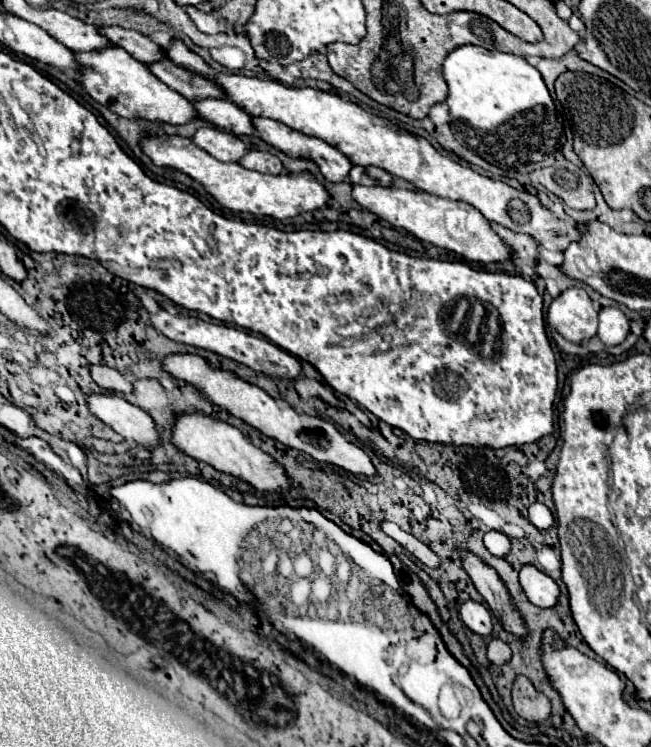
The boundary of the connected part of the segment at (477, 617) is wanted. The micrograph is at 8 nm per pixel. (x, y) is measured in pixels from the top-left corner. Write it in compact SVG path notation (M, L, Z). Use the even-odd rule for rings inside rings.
M465 600L459 608L459 616L465 622L465 626L469 630L473 630L475 634L481 634L481 636L491 634L491 628L493 628L491 614L483 604L479 604L475 600Z

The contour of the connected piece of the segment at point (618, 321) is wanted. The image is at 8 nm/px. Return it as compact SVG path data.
M603 308L599 312L599 332L597 336L607 346L621 344L629 334L629 318L619 308Z

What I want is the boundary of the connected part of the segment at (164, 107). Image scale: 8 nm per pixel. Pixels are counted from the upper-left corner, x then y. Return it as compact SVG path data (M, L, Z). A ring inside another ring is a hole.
M107 48L107 52L75 52L75 56L79 56L79 64L83 64L81 86L111 112L129 120L165 122L175 126L199 118L199 112L191 100L187 100L183 94L163 84L147 68L147 64L135 60L123 48Z

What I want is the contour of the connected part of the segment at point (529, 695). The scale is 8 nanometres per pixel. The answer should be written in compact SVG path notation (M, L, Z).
M517 676L513 682L513 706L515 712L533 722L543 722L551 716L551 702L549 698L539 692L527 676Z

